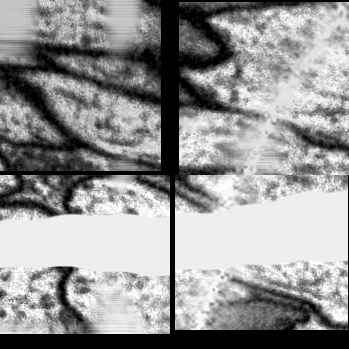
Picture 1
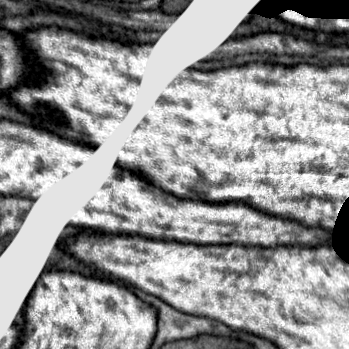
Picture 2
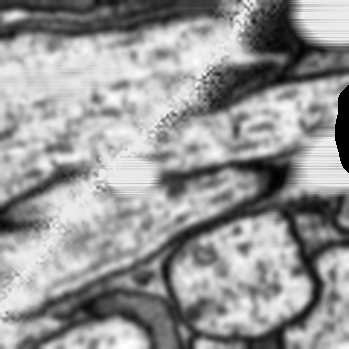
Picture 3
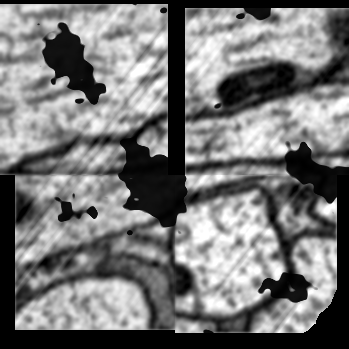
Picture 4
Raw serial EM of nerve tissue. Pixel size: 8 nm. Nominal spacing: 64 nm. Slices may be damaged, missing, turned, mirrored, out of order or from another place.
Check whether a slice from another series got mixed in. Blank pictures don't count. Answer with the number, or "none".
none

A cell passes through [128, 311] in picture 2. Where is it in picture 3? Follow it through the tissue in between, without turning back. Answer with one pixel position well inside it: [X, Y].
[247, 277]

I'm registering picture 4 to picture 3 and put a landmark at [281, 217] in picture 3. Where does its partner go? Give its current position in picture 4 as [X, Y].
[257, 198]

